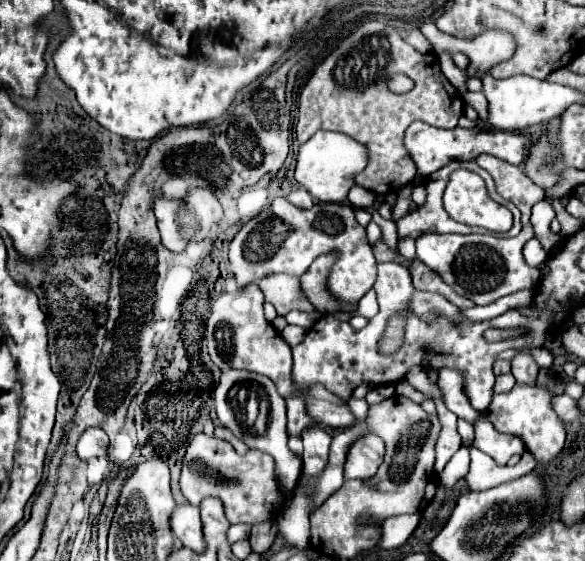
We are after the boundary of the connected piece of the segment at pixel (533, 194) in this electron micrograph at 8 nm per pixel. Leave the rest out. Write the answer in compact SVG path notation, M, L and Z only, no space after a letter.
M482 154L476 158L480 168L486 168L496 182L496 190L502 198L514 202L522 212L522 226L530 222L530 210L536 202L544 198L542 188L536 186L520 166L512 166L494 156Z

